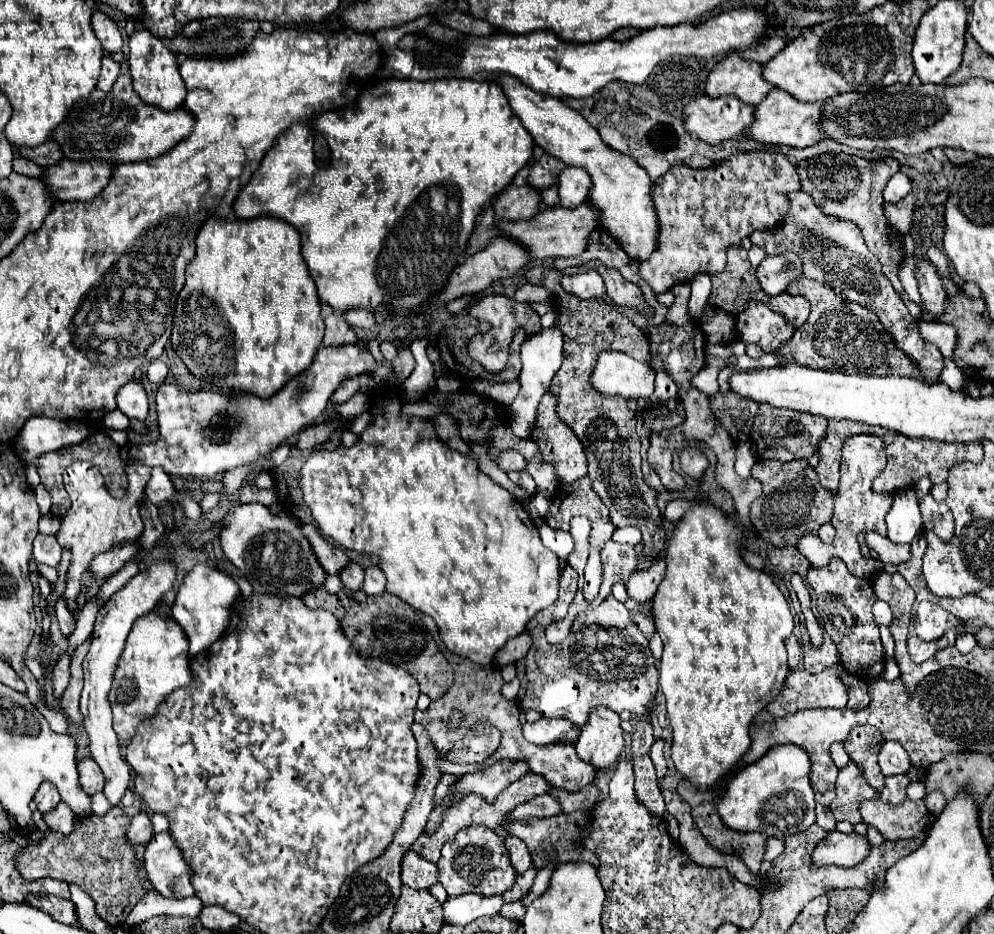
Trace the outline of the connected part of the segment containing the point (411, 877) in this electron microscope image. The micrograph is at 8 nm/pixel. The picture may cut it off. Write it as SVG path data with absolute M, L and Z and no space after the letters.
M408 850L402 860L402 882L416 890L426 890L438 882L438 866Z

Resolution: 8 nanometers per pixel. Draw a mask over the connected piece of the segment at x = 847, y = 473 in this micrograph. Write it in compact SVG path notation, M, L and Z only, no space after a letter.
M862 434L862 436L850 436L844 442L842 450L842 466L840 466L840 488L836 492L834 500L834 516L832 516L832 526L836 528L836 538L832 544L825 544L817 534L808 534L800 540L796 546L802 556L808 558L812 566L826 566L832 558L840 558L848 570L858 576L858 578L870 578L876 572L884 568L880 558L870 558L862 556L860 544L858 544L858 534L874 530L882 536L886 536L886 522L884 516L888 514L892 506L892 494L888 492L874 492L872 490L872 480L886 468L886 454L884 454L884 444L878 436L874 434Z

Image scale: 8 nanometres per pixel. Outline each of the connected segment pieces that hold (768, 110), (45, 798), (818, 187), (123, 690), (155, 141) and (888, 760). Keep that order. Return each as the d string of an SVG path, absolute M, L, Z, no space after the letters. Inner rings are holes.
M772 90L766 100L756 106L754 124L746 130L746 134L762 144L786 144L794 148L812 146L824 138L824 132L820 132L820 108L824 108L822 102L800 102L792 100L788 92Z
M46 782L46 784L40 784L40 788L38 788L36 796L34 796L34 802L36 802L36 808L42 814L46 814L46 812L52 812L52 808L58 806L60 794L58 794L58 790L56 790L54 784Z
M822 154L820 158L804 160L804 162L798 164L798 174L800 174L800 180L802 180L802 190L808 192L816 200L816 206L824 214L836 216L836 218L842 218L842 220L850 220L850 222L854 222L862 230L864 240L866 240L866 246L880 260L886 278L892 282L894 290L900 294L900 298L906 304L908 312L918 320L920 318L920 310L904 294L904 288L900 286L900 280L898 280L898 270L900 270L900 266L904 262L904 256L902 256L902 240L886 224L884 212L882 212L882 204L884 204L882 190L884 190L886 182L898 170L900 170L900 166L898 166L898 162L894 158L864 160L860 156L850 156L850 154Z
M154 612L140 616L126 640L126 650L118 662L112 680L110 704L114 714L114 730L120 740L132 740L136 726L156 716L160 704L184 684L192 682L188 638L172 618L160 618Z
M124 72L118 76L110 92L102 92L96 88L90 98L80 100L72 108L70 118L66 118L52 132L52 138L62 146L64 156L70 160L100 158L114 164L124 164L162 156L190 134L194 122L194 116L186 108L168 112L142 102L132 88L130 72Z
M884 742L878 764L884 776L894 776L894 774L906 774L910 768L910 758L906 750L900 746L900 742Z

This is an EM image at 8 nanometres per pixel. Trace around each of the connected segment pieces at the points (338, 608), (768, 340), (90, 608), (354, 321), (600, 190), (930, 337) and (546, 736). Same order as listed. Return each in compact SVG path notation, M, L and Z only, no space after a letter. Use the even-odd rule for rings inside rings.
M324 588L316 590L316 592L310 592L304 596L304 604L312 610L328 610L332 612L338 620L344 618L344 606L340 604L340 600L332 594L328 594Z
M748 302L746 310L736 316L736 328L746 344L754 342L764 352L774 352L780 344L790 340L794 328L780 316L772 312L764 302Z
M96 600L86 602L86 606L78 612L76 630L74 630L74 634L68 638L68 646L80 646L80 644L92 634L94 620L96 620L96 614L98 614L100 608L102 608L102 604L96 604Z
M350 310L350 312L344 312L344 318L346 318L346 322L348 322L352 328L356 328L356 330L360 330L360 332L364 332L364 330L374 330L374 328L378 326L374 314L368 312L368 310Z
M492 76L492 82L504 88L512 112L520 118L522 126L530 132L540 148L560 158L568 166L582 166L592 176L594 186L590 202L602 212L600 228L612 234L630 258L648 260L652 250L656 248L658 218L652 206L652 182L646 170L638 166L634 158L624 156L604 144L596 128L592 128L576 110L568 108L562 100L532 92L514 76Z
M918 320L918 330L930 344L936 344L943 357L953 359L956 346L956 330L942 322L924 322Z
M540 718L534 724L526 722L522 726L522 734L532 744L554 744L560 740L576 742L576 738L578 738L576 726L568 720L558 720L558 718L554 718L554 720Z

